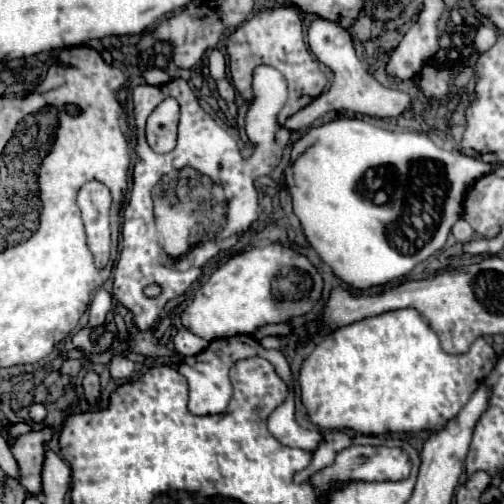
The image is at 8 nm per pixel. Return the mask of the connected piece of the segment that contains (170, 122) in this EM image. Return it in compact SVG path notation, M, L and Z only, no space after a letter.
M165 98L147 120L147 142L155 152L171 152L177 142L179 104L175 98Z

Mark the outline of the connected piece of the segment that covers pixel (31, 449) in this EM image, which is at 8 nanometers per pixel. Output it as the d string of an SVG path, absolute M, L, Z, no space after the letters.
M43 426L35 432L23 434L11 446L11 452L21 468L21 486L35 496L43 496L41 488L41 468L45 462L45 448L49 440L55 436L53 426Z

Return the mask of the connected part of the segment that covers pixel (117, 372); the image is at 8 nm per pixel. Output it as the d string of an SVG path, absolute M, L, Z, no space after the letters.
M116 356L112 358L109 364L110 375L113 380L120 380L128 378L134 371L134 363L129 359L125 359L125 356Z

